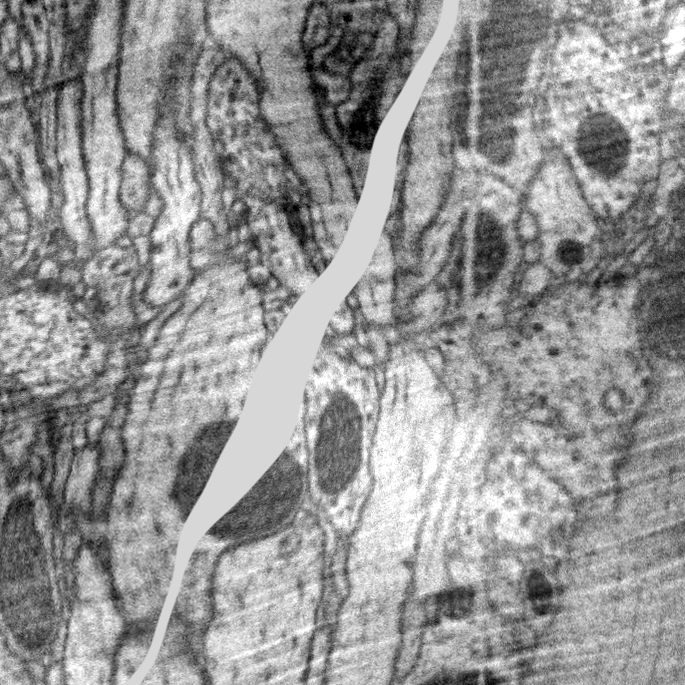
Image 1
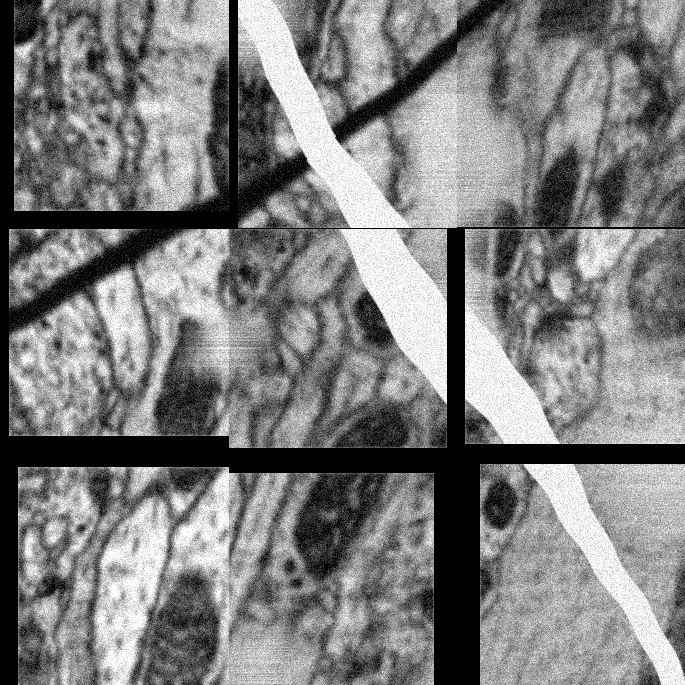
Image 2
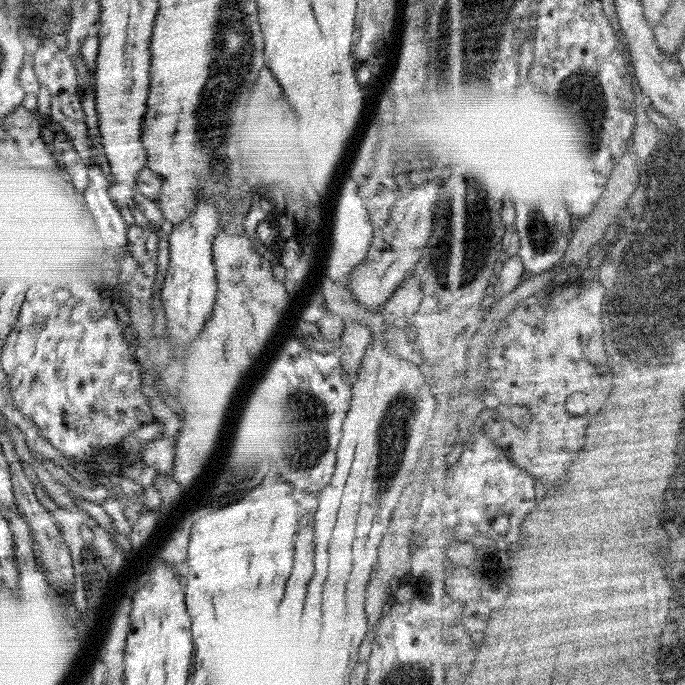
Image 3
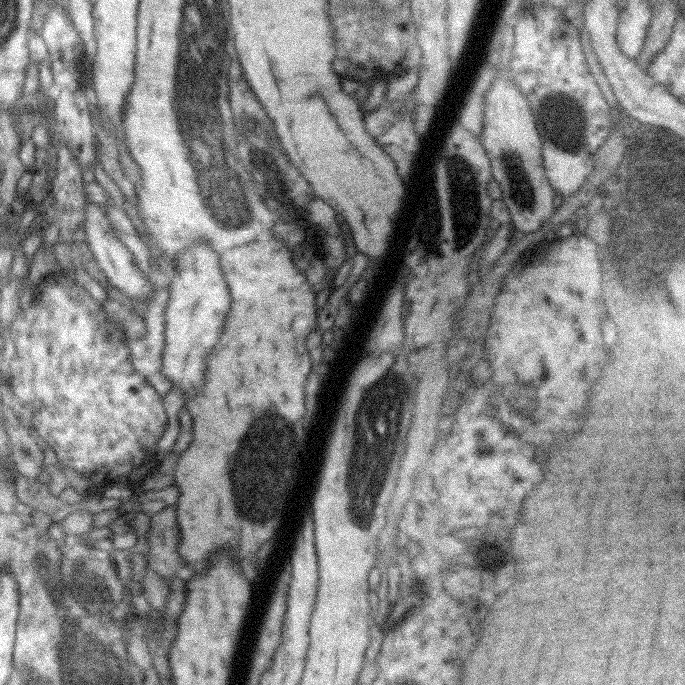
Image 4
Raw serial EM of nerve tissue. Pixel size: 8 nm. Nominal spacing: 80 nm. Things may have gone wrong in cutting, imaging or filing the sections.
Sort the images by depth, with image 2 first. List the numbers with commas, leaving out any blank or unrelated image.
2, 4, 3, 1

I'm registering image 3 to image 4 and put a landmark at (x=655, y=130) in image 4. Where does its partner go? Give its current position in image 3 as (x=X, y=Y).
(x=673, y=130)

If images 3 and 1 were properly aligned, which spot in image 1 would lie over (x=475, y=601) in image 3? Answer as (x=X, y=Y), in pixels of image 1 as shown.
(x=517, y=618)

